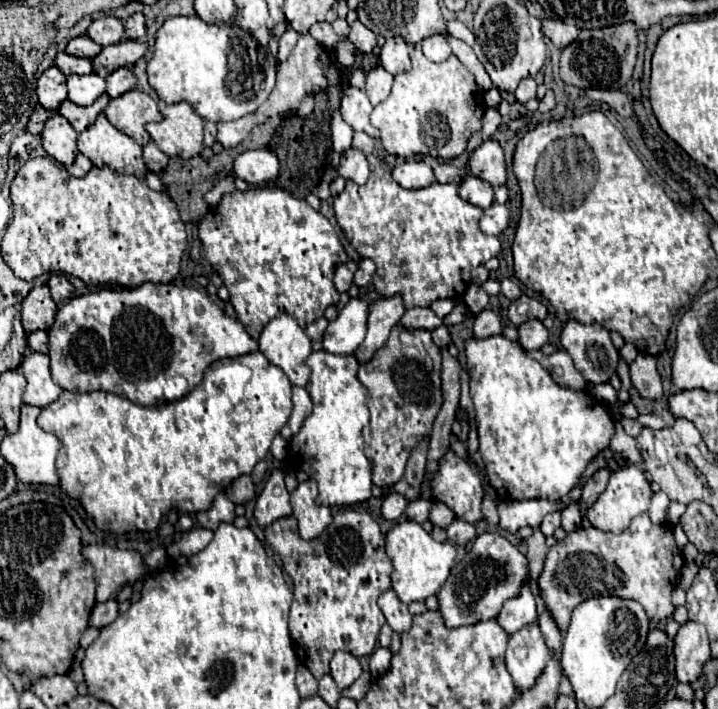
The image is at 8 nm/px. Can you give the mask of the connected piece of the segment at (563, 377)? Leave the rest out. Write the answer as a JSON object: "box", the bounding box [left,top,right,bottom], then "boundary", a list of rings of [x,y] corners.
{"box":[526,350,586,390],"boundary":[[[558,350],[552,356],[546,356],[542,352],[526,352],[526,354],[534,356],[552,374],[552,378],[560,386],[570,388],[570,390],[584,390],[586,388],[582,374],[574,368],[572,358],[568,358],[568,354],[564,354],[564,350]]]}

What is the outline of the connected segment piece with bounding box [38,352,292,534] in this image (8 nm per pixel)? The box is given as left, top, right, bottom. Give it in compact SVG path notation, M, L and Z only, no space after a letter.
M250 352L214 362L190 394L160 406L138 406L124 396L108 392L82 394L66 390L56 402L42 408L38 426L60 440L56 458L60 490L86 508L98 530L112 534L150 532L158 526L160 514L172 508L188 514L210 510L214 498L232 480L250 474L266 458L272 438L290 418L290 388L290 380L278 366L270 364L262 352Z

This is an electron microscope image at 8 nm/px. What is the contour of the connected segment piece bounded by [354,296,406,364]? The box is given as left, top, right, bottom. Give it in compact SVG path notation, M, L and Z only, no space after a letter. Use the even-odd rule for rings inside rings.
M392 296L392 298L380 298L370 306L368 312L368 332L364 342L358 346L358 350L354 352L356 360L360 364L368 362L372 358L372 354L384 346L384 342L388 340L388 334L392 330L394 324L398 324L398 320L404 314L404 304L400 296Z

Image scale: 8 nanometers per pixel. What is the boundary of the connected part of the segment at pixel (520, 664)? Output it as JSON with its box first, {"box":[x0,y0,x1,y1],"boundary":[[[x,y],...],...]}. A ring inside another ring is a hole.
{"box":[506,622,548,690],"boundary":[[[532,622],[510,636],[506,668],[518,690],[530,688],[548,662],[548,646],[538,622]]]}

